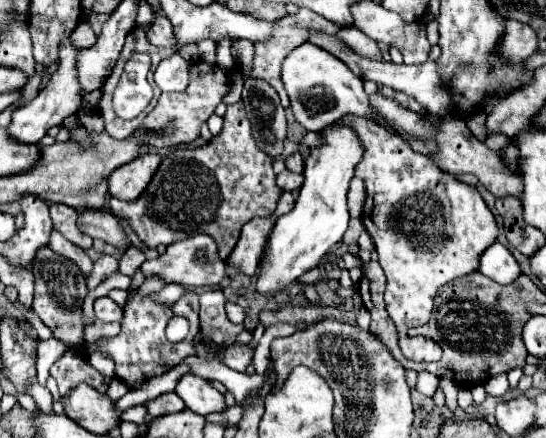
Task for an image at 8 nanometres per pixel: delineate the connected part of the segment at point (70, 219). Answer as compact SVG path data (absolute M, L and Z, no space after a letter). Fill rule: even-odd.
M51 204L49 214L51 214L51 220L53 220L53 226L57 230L61 230L61 234L65 234L65 238L69 238L73 244L81 246L83 250L91 248L93 238L89 238L87 234L83 234L79 230L79 226L77 226L77 210L73 206Z

